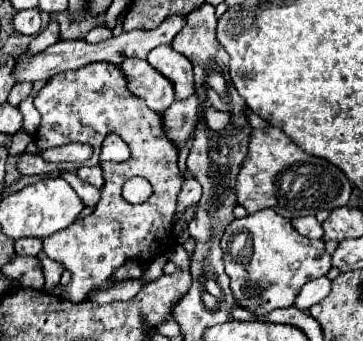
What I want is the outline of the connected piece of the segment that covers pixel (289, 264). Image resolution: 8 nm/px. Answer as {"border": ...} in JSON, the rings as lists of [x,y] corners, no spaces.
{"border":[[[257,211],[235,219],[221,239],[221,249],[235,301],[257,317],[295,305],[301,287],[327,275],[331,269],[331,255],[327,255],[323,241],[311,241],[299,235],[291,221],[275,211]]]}

